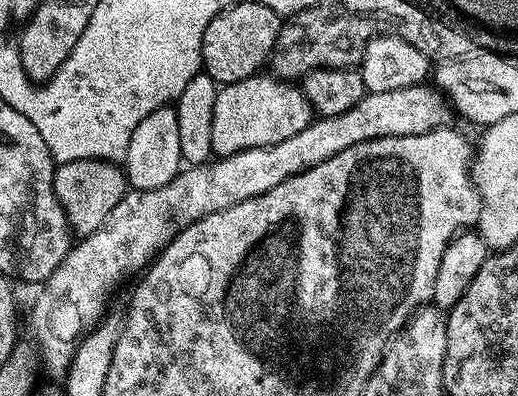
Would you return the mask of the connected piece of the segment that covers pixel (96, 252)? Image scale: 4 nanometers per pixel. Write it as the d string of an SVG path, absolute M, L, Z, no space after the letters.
M422 83L419 85L412 85L411 87L403 87L399 91L379 91L378 93L366 92L363 99L359 99L359 103L355 103L355 107L351 107L350 111L341 112L339 115L327 116L316 118L311 121L309 125L299 131L296 135L291 135L290 139L285 139L282 143L268 145L267 147L255 147L254 149L248 149L247 151L239 151L238 153L232 153L226 157L217 157L216 159L210 160L208 163L203 165L191 165L180 170L177 176L171 179L163 187L159 187L155 190L137 190L130 188L123 195L123 199L119 199L119 203L115 203L115 211L111 211L111 215L107 215L107 219L94 231L94 233L84 234L74 244L73 248L70 249L69 254L63 259L63 263L59 263L59 267L52 273L46 281L40 286L41 294L33 301L33 310L29 313L29 329L33 332L33 341L37 344L37 353L41 356L41 361L45 364L45 369L49 373L54 373L57 379L64 378L65 374L69 371L69 364L71 359L75 355L77 350L77 343L97 324L98 321L102 320L106 316L107 310L105 308L109 305L109 296L116 291L121 285L121 280L124 277L129 277L132 273L140 274L142 270L146 268L156 258L157 254L177 236L181 230L185 229L191 223L201 221L207 215L211 215L215 211L223 211L227 207L235 207L235 203L243 203L247 199L251 199L255 195L263 195L267 191L271 191L271 187L277 187L279 183L283 183L287 178L291 178L296 174L302 173L305 170L309 170L311 167L318 165L321 162L326 162L327 159L333 155L337 155L340 151L346 150L347 147L355 146L357 143L367 142L375 138L391 138L391 137L406 137L407 135L423 135L429 133L432 130L446 128L452 124L453 120L453 109L448 101L445 100L444 93L436 87L428 86L430 84Z

